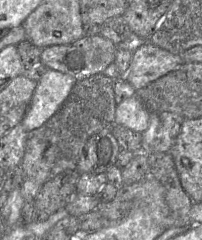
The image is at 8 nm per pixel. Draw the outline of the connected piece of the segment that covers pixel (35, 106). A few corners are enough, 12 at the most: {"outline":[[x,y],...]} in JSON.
{"outline":[[48,69],[37,82],[22,125],[42,126],[77,80]]}

